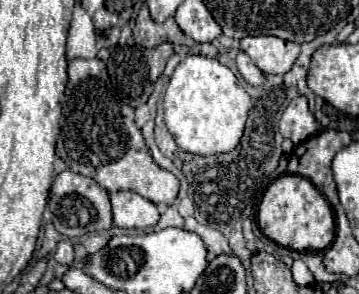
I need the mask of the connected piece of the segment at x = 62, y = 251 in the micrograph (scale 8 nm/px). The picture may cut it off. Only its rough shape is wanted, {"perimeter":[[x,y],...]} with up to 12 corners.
{"perimeter":[[68,240],[58,244],[54,260],[58,264],[72,264],[74,248]]}

